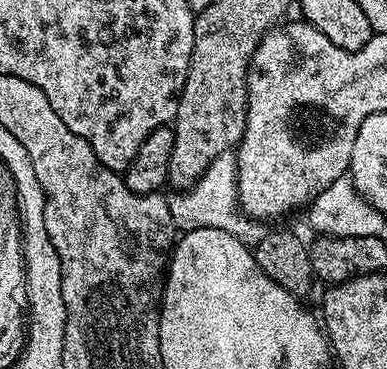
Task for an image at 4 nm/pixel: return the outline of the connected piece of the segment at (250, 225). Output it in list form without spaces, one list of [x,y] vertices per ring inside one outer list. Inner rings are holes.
[[[232,151],[219,156],[203,174],[199,182],[168,197],[174,224],[180,231],[191,229],[225,229],[250,248],[266,236],[267,228],[262,221],[246,217],[238,202],[237,157]]]

